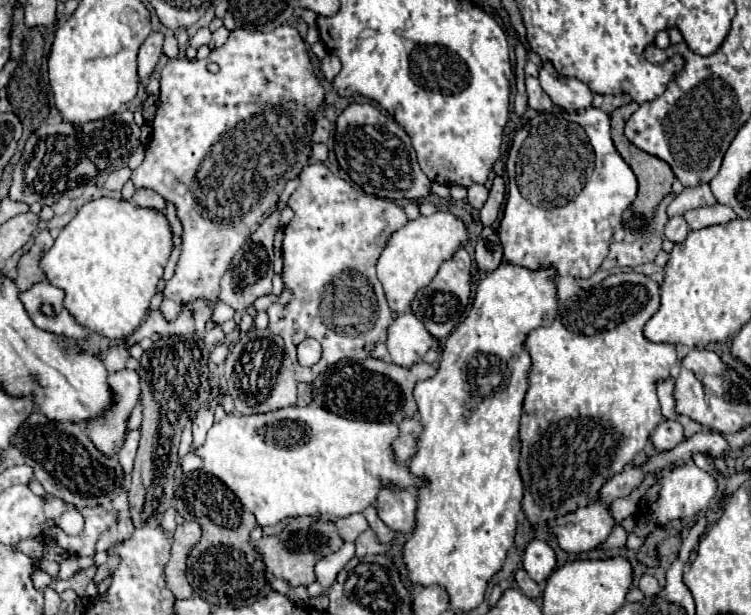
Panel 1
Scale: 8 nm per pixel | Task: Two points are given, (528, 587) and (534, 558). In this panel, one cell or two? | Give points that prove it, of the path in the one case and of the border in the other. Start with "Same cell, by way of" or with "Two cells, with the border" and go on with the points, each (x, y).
Two cells, with the border (521, 566), (528, 572), (528, 575), (536, 583), (539, 583), (543, 586)

